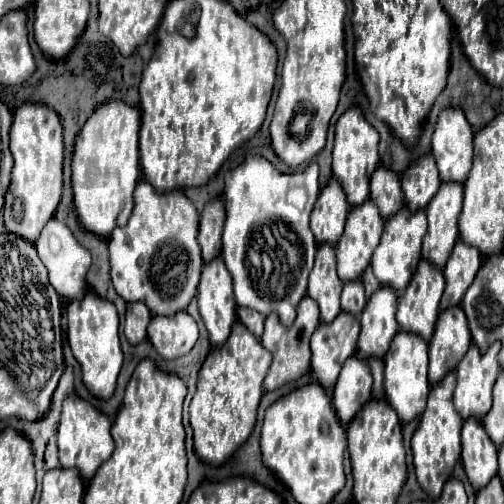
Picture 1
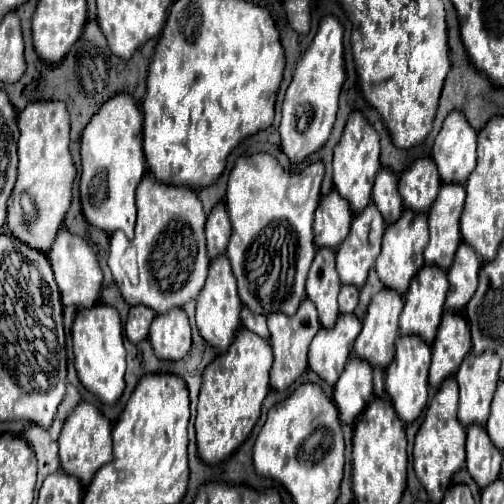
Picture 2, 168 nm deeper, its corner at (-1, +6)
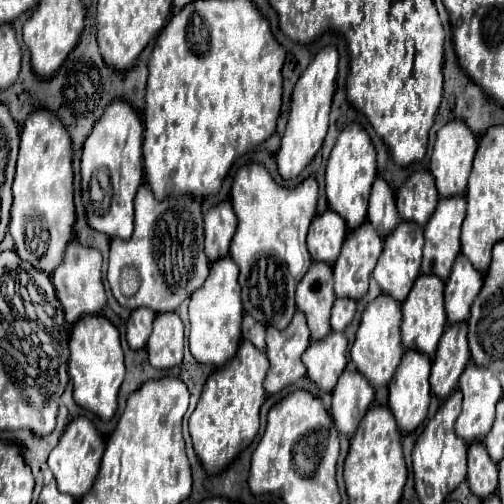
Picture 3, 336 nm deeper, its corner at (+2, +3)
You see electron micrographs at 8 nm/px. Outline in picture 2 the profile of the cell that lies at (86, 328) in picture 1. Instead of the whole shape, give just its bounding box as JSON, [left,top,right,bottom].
[73,304,125,404]

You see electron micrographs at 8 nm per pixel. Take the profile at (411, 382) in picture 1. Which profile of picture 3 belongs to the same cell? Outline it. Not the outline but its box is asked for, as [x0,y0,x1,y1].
[390,351,430,433]

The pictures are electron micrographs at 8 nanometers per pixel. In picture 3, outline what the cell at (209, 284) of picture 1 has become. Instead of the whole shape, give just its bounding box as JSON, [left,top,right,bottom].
[190,259,242,367]

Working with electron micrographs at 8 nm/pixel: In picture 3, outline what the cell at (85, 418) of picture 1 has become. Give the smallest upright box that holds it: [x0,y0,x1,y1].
[48,417,104,499]

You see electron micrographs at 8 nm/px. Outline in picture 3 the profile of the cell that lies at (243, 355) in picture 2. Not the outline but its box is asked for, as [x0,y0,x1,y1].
[190,341,268,475]

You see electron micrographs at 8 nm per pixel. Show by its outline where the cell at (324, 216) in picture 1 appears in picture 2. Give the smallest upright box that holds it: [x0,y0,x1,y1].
[313,192,353,248]

